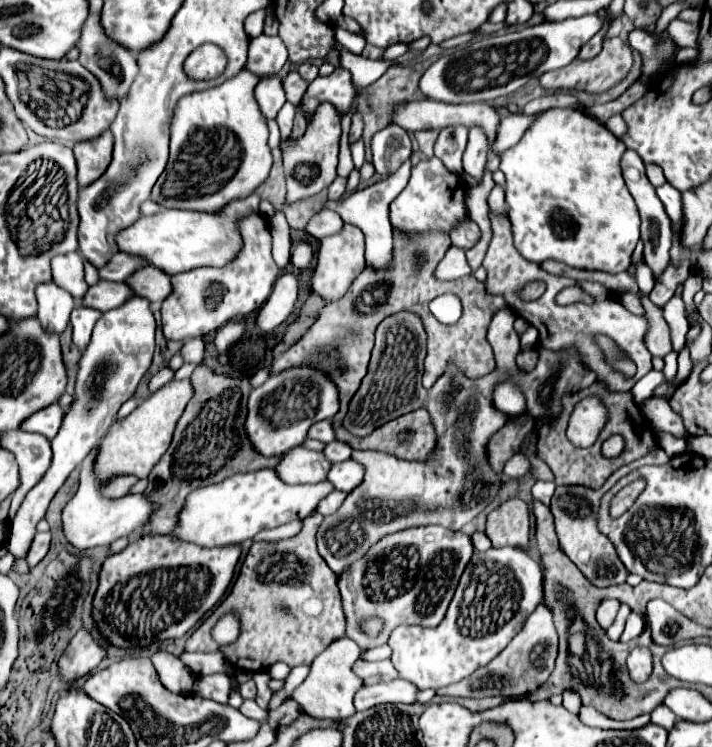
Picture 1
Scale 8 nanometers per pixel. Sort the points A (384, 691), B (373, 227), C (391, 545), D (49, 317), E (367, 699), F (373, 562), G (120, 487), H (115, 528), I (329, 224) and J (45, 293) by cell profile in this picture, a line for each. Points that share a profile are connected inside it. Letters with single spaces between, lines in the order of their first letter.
A E
B
C F
D J
G
H
I

